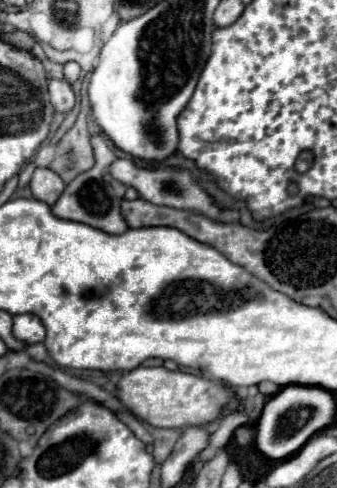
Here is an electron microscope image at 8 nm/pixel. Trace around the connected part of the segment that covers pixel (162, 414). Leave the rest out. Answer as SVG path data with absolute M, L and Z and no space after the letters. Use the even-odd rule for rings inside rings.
M139 366L121 376L121 380L117 382L117 398L121 398L121 404L129 408L137 418L145 420L151 426L185 428L209 424L235 396L219 380L207 380L179 370L171 372L167 368Z

